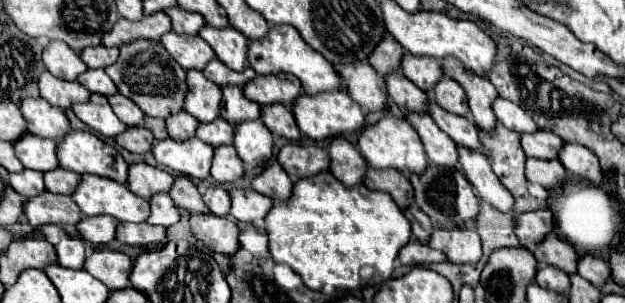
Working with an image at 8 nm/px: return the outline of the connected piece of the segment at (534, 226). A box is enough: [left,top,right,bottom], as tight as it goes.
[516,210,554,246]

